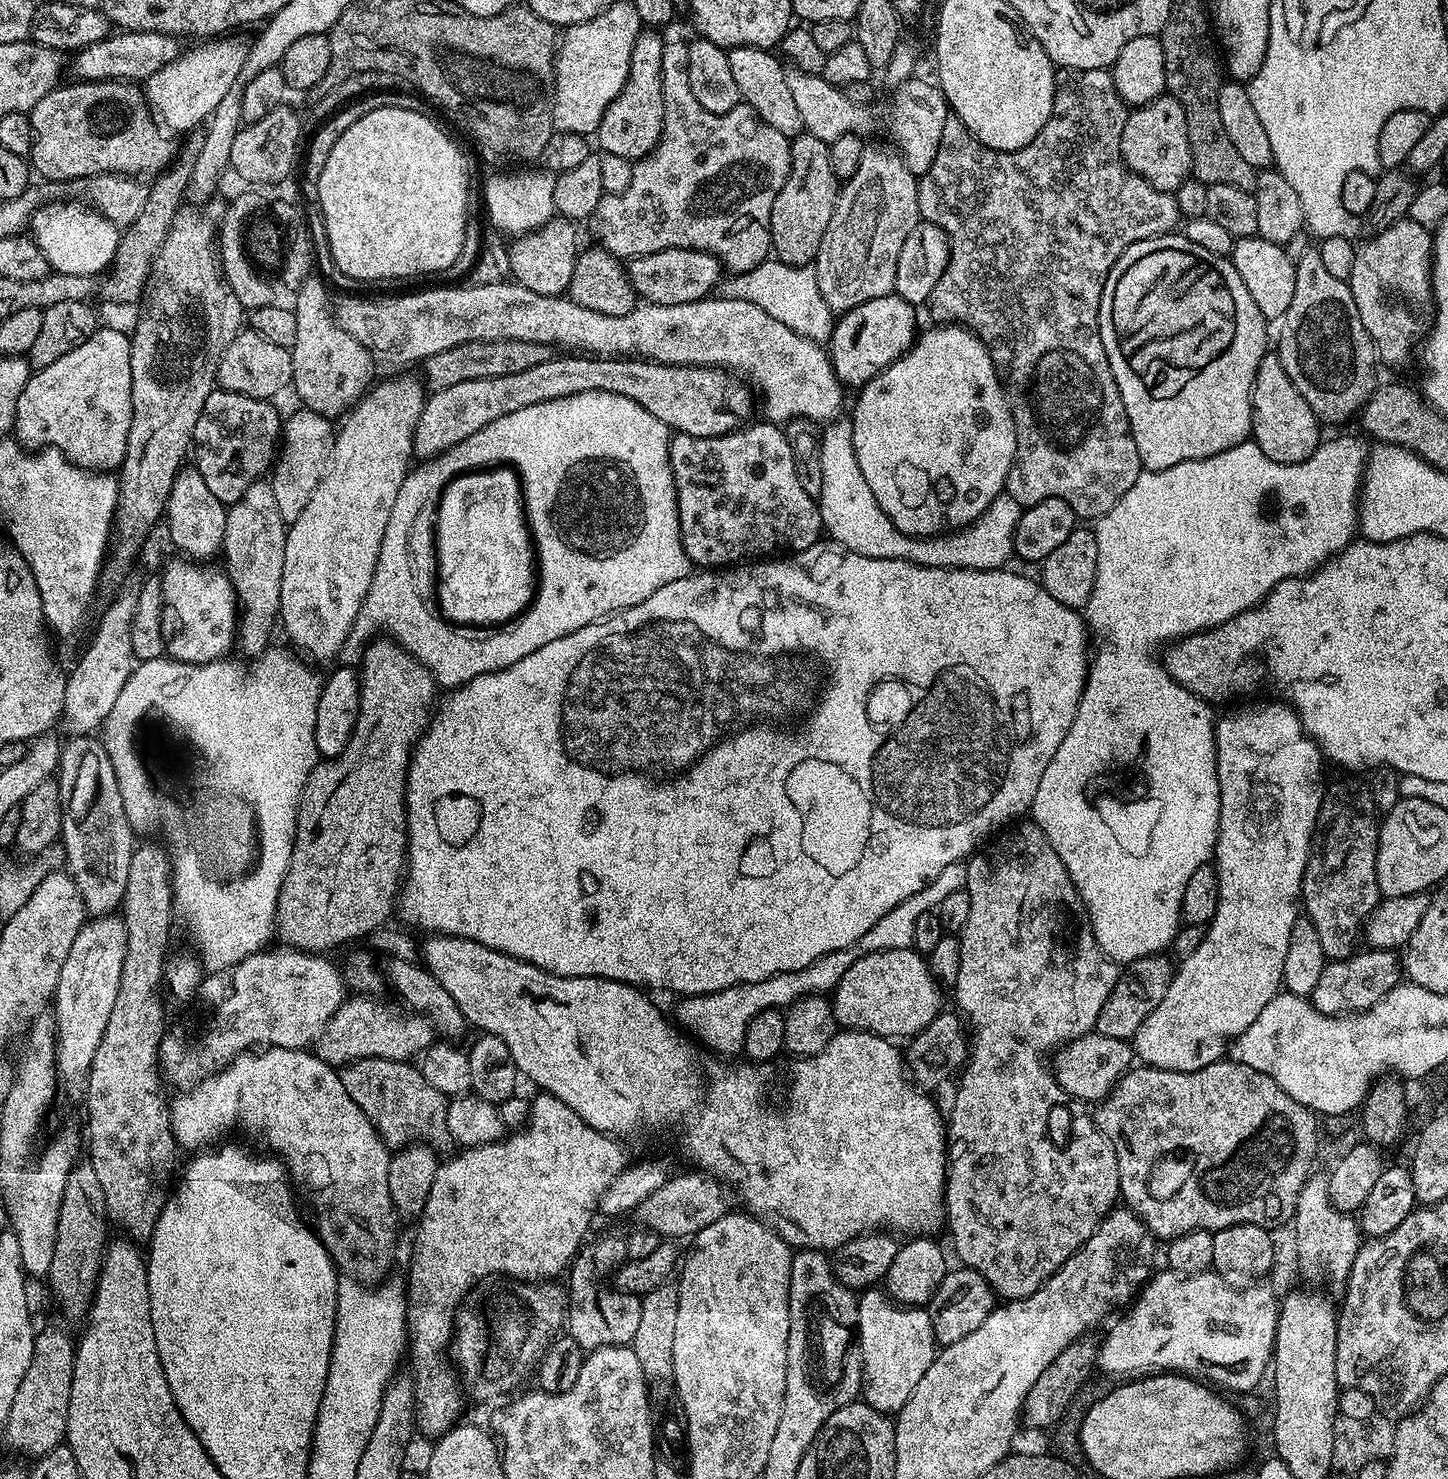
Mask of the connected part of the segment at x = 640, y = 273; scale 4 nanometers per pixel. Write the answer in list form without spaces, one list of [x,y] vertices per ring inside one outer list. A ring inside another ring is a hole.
[[[671,248],[645,256],[633,256],[627,261],[626,267],[637,297],[650,304],[681,304],[703,300],[717,291],[722,280],[722,265],[718,257],[693,248]]]

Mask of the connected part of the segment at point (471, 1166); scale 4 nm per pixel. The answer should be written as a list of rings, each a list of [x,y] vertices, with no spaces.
[[[536,1094],[540,1096],[532,1096],[531,1097],[531,1108],[529,1110],[529,1120],[528,1123],[524,1125],[519,1131],[513,1131],[511,1134],[505,1135],[503,1138],[495,1140],[494,1142],[490,1142],[489,1144],[479,1144],[478,1146],[474,1146],[473,1148],[464,1148],[460,1150],[460,1153],[457,1156],[452,1156],[448,1161],[441,1163],[439,1167],[437,1167],[436,1173],[434,1174],[434,1186],[430,1186],[430,1198],[426,1198],[426,1206],[424,1207],[424,1211],[420,1213],[418,1217],[418,1223],[420,1225],[416,1228],[416,1245],[412,1248],[412,1261],[408,1264],[408,1276],[406,1275],[406,1295],[408,1297],[408,1315],[406,1317],[406,1340],[410,1345],[410,1352],[412,1348],[412,1368],[411,1371],[414,1373],[414,1387],[416,1389],[416,1418],[414,1421],[415,1427],[417,1429],[420,1428],[425,1432],[426,1435],[432,1436],[431,1438],[439,1438],[444,1435],[445,1432],[449,1432],[451,1428],[455,1428],[458,1421],[461,1419],[460,1416],[460,1407],[463,1406],[465,1397],[462,1395],[462,1384],[459,1379],[455,1375],[452,1376],[450,1373],[444,1369],[444,1360],[446,1364],[446,1353],[449,1351],[450,1345],[452,1343],[452,1333],[454,1331],[454,1317],[456,1311],[460,1308],[461,1302],[464,1300],[464,1297],[468,1295],[468,1292],[471,1288],[475,1288],[477,1284],[482,1280],[487,1280],[489,1278],[511,1278],[514,1280],[526,1280],[529,1282],[548,1282],[553,1278],[556,1278],[556,1275],[559,1274],[560,1271],[567,1269],[569,1265],[571,1265],[572,1261],[576,1258],[576,1253],[580,1251],[582,1245],[585,1243],[586,1237],[589,1235],[588,1227],[592,1224],[592,1215],[597,1215],[600,1199],[602,1198],[602,1194],[606,1194],[606,1190],[610,1186],[610,1182],[614,1182],[614,1178],[618,1174],[622,1174],[625,1168],[628,1167],[630,1163],[630,1157],[624,1153],[624,1148],[619,1139],[617,1137],[607,1133],[607,1132],[599,1132],[598,1130],[594,1130],[591,1128],[586,1122],[582,1122],[582,1118],[578,1118],[578,1114],[574,1114],[574,1110],[570,1110],[570,1106],[566,1106],[566,1102],[562,1102],[558,1098],[554,1098],[553,1096],[549,1096],[547,1094]]]

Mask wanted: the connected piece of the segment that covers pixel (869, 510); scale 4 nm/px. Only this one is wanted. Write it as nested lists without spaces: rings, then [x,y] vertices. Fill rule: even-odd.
[[[837,418],[823,429],[821,435],[822,455],[822,494],[818,497],[820,523],[823,531],[828,532],[840,547],[866,558],[886,558],[887,560],[905,560],[927,568],[973,568],[990,570],[1004,568],[1008,559],[1013,559],[1014,530],[1022,511],[1018,502],[1006,494],[1000,495],[991,506],[967,528],[949,531],[939,536],[907,536],[902,534],[890,522],[890,518],[878,506],[878,498],[870,490],[862,470],[858,467],[858,458],[854,458],[854,438],[852,421]]]

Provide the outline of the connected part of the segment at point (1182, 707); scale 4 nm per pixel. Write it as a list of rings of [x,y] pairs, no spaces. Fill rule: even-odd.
[[[1340,436],[1337,440],[1325,439],[1316,447],[1314,454],[1310,458],[1306,458],[1306,462],[1283,464],[1282,462],[1274,462],[1270,458],[1266,458],[1266,454],[1262,454],[1262,450],[1257,446],[1255,440],[1249,438],[1243,444],[1234,446],[1230,450],[1223,451],[1221,454],[1212,455],[1210,458],[1187,460],[1184,463],[1178,463],[1177,466],[1167,467],[1166,470],[1142,470],[1138,476],[1138,481],[1134,482],[1134,485],[1118,500],[1114,507],[1095,523],[1094,531],[1096,533],[1096,541],[1098,542],[1098,572],[1095,575],[1094,590],[1091,591],[1091,596],[1084,607],[1085,621],[1094,643],[1088,666],[1088,678],[1084,682],[1084,693],[1076,707],[1074,722],[1070,726],[1066,738],[1062,738],[1062,746],[1058,746],[1058,754],[1054,754],[1054,758],[1050,758],[1050,766],[1046,766],[1046,771],[1042,774],[1042,782],[1038,782],[1038,794],[1034,794],[1030,816],[1034,823],[1046,834],[1050,846],[1054,846],[1054,850],[1058,854],[1058,858],[1062,858],[1062,862],[1066,866],[1066,870],[1070,874],[1074,886],[1080,891],[1080,897],[1084,900],[1084,909],[1088,912],[1088,921],[1092,924],[1092,933],[1098,942],[1098,946],[1111,960],[1115,960],[1117,965],[1127,966],[1153,953],[1163,953],[1171,945],[1172,939],[1176,937],[1176,933],[1182,927],[1180,907],[1182,906],[1182,894],[1186,894],[1186,882],[1190,882],[1190,874],[1194,874],[1194,870],[1198,870],[1198,866],[1209,863],[1213,859],[1216,846],[1216,831],[1218,830],[1218,818],[1220,817],[1220,783],[1218,782],[1218,766],[1216,765],[1216,720],[1214,719],[1214,715],[1212,716],[1211,710],[1213,711],[1213,709],[1210,707],[1209,701],[1200,699],[1196,693],[1186,690],[1177,680],[1173,680],[1172,675],[1166,671],[1161,662],[1160,649],[1158,650],[1158,648],[1164,642],[1166,642],[1165,644],[1170,644],[1183,639],[1185,636],[1191,636],[1196,632],[1203,632],[1208,628],[1216,628],[1222,622],[1236,617],[1238,613],[1245,612],[1248,608],[1257,607],[1260,601],[1268,595],[1268,592],[1278,582],[1288,580],[1290,577],[1307,576],[1309,572],[1316,571],[1320,565],[1328,563],[1333,556],[1353,543],[1354,537],[1358,532],[1360,482],[1364,479],[1364,468],[1368,465],[1369,451],[1369,445],[1364,445],[1358,437]]]

